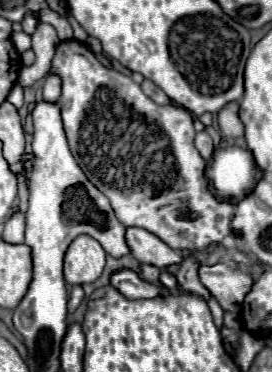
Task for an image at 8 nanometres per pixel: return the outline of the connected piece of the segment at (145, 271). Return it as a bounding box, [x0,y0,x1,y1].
[141,264,163,288]

